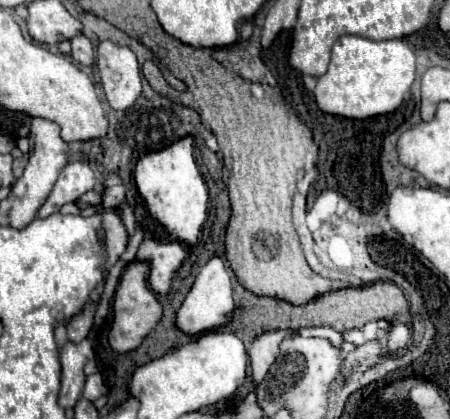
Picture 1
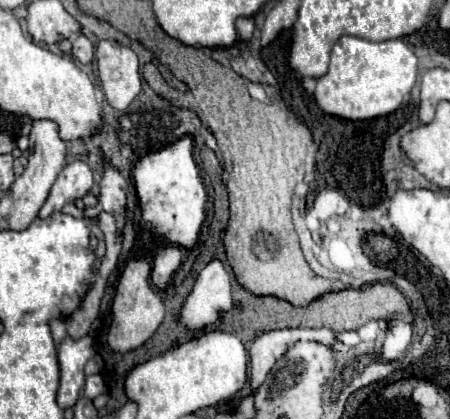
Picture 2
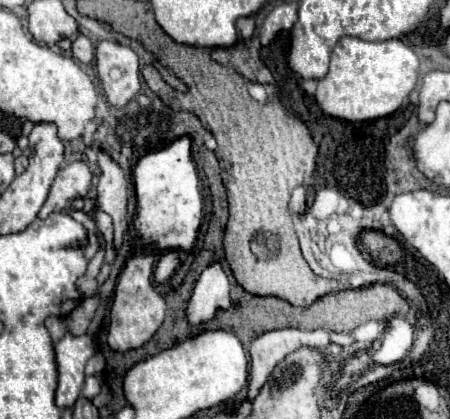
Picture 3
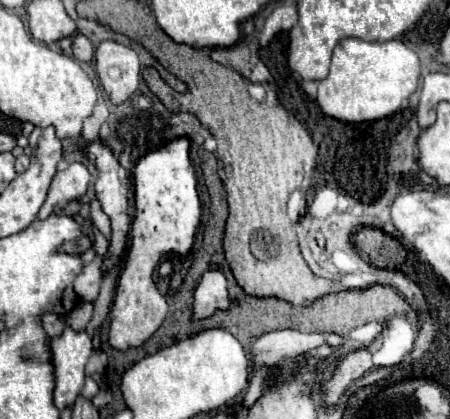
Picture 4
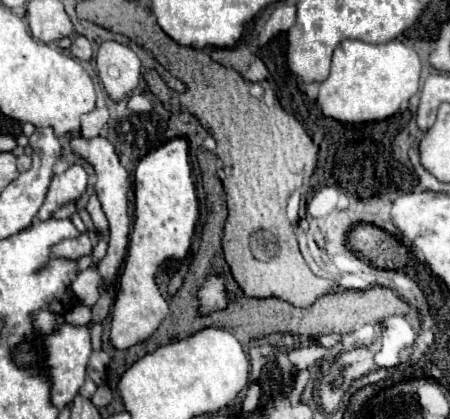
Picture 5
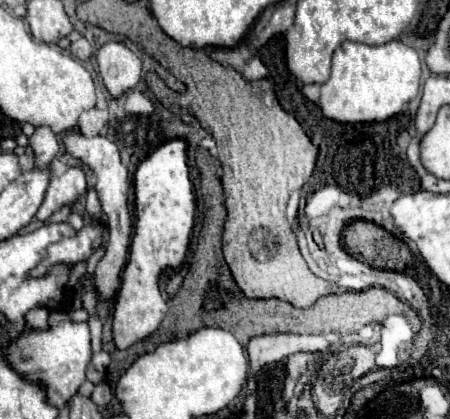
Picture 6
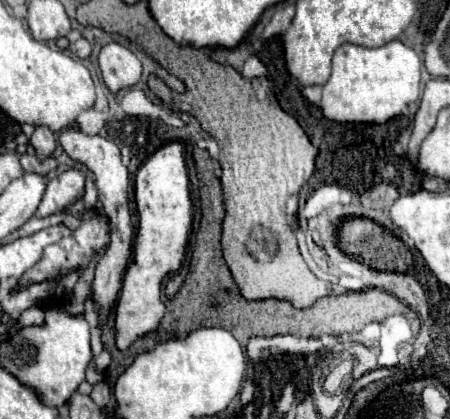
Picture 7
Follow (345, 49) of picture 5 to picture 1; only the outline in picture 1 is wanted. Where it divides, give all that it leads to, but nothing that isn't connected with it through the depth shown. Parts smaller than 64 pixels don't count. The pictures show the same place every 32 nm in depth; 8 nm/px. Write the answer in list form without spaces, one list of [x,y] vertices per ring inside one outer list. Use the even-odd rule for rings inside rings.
[[[340,36],[332,48],[332,60],[330,60],[326,74],[318,78],[314,98],[316,98],[318,108],[328,114],[364,120],[364,118],[394,112],[402,104],[404,94],[410,90],[414,82],[414,74],[416,74],[416,58],[404,40],[376,42],[376,40],[362,38],[362,36]]]

